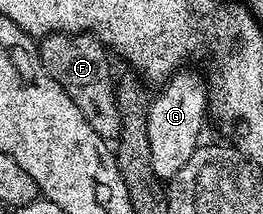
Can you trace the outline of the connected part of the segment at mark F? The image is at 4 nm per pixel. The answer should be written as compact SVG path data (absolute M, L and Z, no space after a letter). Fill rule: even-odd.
M50 37L40 38L39 52L43 67L71 95L71 103L83 111L83 119L104 141L113 143L121 136L120 113L116 103L115 76L109 70L109 57L99 39L89 37Z

